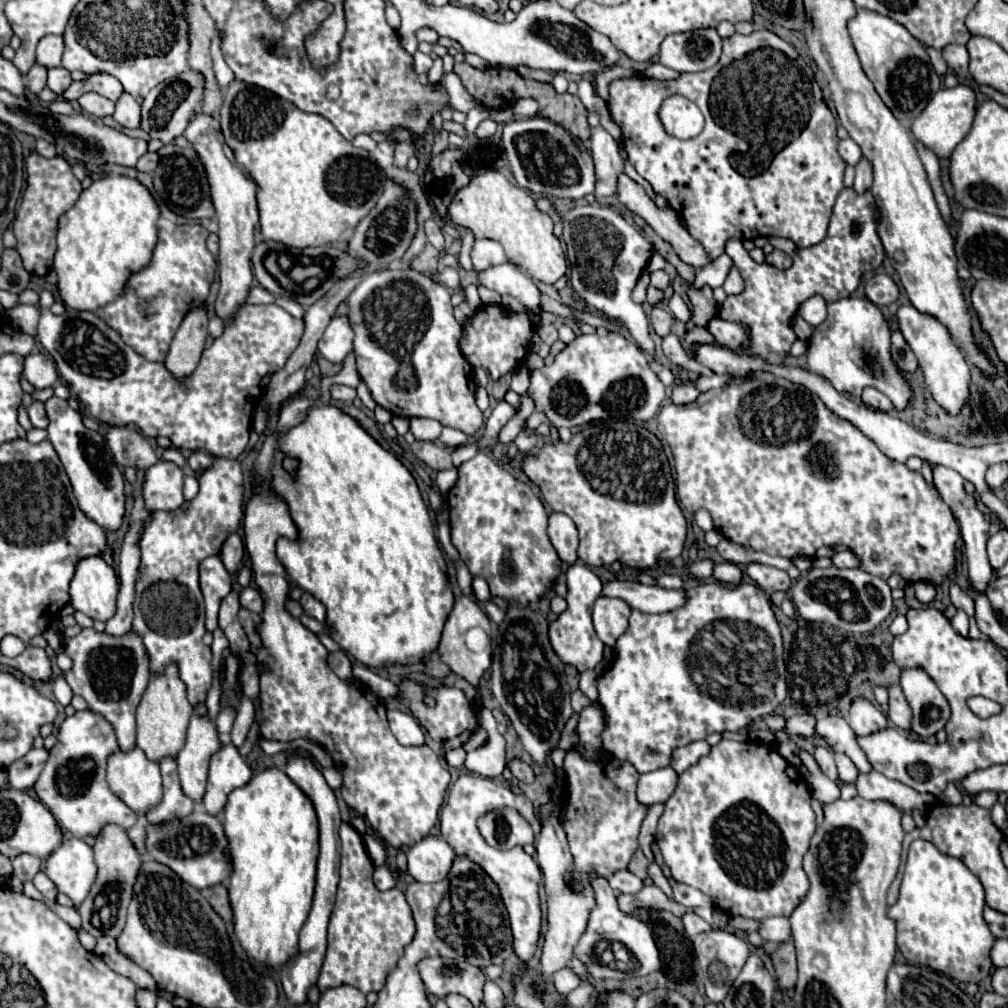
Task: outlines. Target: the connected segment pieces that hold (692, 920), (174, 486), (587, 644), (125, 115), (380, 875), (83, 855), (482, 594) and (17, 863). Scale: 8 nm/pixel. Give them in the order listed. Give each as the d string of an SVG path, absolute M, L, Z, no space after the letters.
M685 913L681 919L683 919L685 931L687 931L689 937L699 935L699 933L705 933L705 931L715 931L715 927L713 927L711 923L707 923L705 919L701 919L701 917L695 915L695 913Z
M157 461L153 469L145 471L143 497L151 511L173 511L183 505L183 469L171 461Z
M573 563L567 571L567 609L557 617L557 621L549 625L549 641L555 653L563 663L575 665L579 673L583 673L585 669L593 669L603 657L605 645L595 633L591 615L593 604L600 596L602 587L599 577L587 565Z
M123 93L117 101L117 109L113 113L115 121L123 127L135 129L139 127L139 117L141 117L141 109L137 105L137 99L131 93Z
M383 865L383 867L377 867L377 869L375 869L373 881L375 881L377 889L381 889L381 891L387 891L387 889L393 889L393 887L395 887L395 879L393 879L391 871L389 871L385 865Z
M65 839L47 857L45 873L61 893L69 895L75 905L81 905L97 873L93 849L83 839Z
M475 577L475 579L473 579L473 591L475 591L475 597L477 597L479 601L485 601L485 599L491 597L489 585L487 585L487 581L485 581L483 577Z
M19 855L13 859L13 875L21 881L33 879L37 871L41 871L41 859L33 855Z

